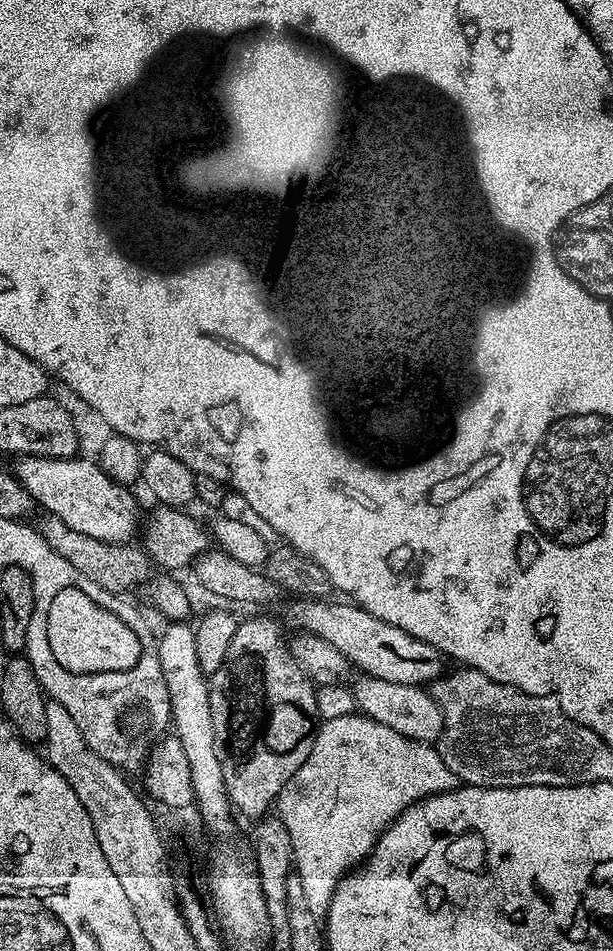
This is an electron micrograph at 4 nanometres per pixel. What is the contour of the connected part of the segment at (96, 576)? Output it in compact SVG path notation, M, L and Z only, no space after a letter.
M47 514L41 515L41 517L38 531L50 546L50 550L54 550L54 554L62 554L62 558L66 558L66 562L70 562L70 566L74 566L74 570L82 570L82 574L86 574L86 578L90 578L90 582L102 586L108 592L117 594L132 594L128 592L134 591L139 584L147 585L149 583L154 572L154 565L148 559L143 547L136 545L135 548L135 543L132 542L127 544L102 542L98 538L90 538L90 534L82 534L79 530L66 526L66 522L62 522L62 518Z

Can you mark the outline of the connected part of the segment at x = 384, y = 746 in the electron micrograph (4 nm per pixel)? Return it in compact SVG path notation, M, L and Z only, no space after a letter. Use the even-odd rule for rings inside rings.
M363 714L330 718L316 729L316 741L310 758L294 774L294 778L280 791L279 819L283 820L292 843L294 875L302 882L304 897L310 910L319 918L327 917L332 895L340 881L361 862L368 859L381 832L401 816L411 805L428 796L451 792L457 787L456 775L442 762L439 751L432 744L407 740L398 730L382 726Z

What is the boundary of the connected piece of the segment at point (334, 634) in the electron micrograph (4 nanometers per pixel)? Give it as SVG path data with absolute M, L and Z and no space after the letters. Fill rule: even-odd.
M296 598L292 602L293 604L288 608L288 620L296 627L296 630L309 632L311 636L317 636L330 642L330 646L334 646L334 650L338 650L338 654L342 654L348 659L349 665L353 669L361 668L359 671L365 676L382 678L386 682L428 686L433 680L439 680L445 671L445 657L440 655L437 648L430 646L430 642L422 642L418 638L406 634L406 630L398 630L398 626L390 626L390 622L382 622L382 618L374 618L374 614L370 614L364 608L359 608L354 603L330 604L331 602L327 599L307 598Z

